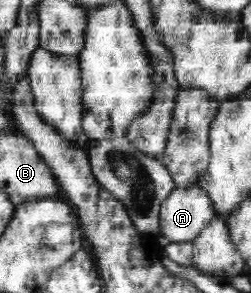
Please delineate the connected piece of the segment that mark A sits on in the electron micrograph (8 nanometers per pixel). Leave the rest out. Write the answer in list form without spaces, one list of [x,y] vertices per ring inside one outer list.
[[[198,184],[177,187],[160,206],[160,234],[171,243],[192,241],[215,213],[213,201]]]

